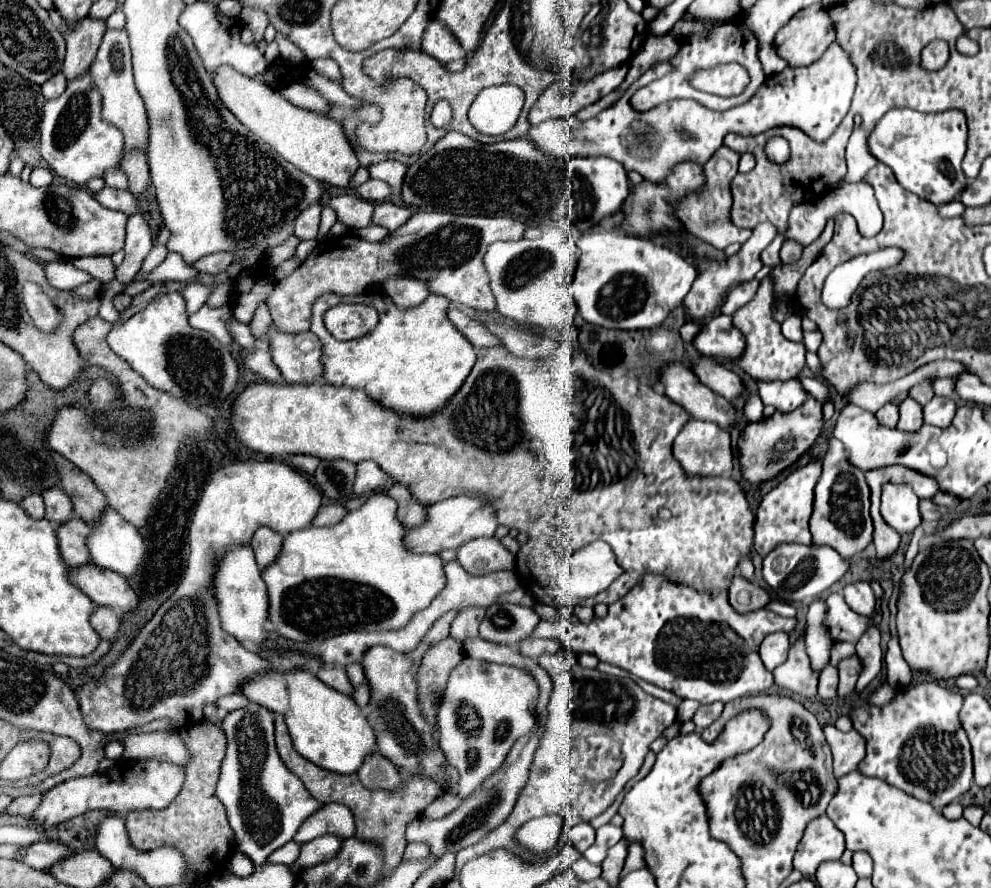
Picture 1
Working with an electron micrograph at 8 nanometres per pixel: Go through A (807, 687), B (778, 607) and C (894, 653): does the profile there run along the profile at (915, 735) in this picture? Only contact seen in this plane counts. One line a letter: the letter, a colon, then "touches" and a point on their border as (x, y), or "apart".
A: apart
B: apart
C: touches (905, 684)

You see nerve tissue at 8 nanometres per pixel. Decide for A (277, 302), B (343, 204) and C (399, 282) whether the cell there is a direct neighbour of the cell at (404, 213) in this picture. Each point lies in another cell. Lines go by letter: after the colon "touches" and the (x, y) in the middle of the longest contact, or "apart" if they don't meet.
A: touches (403, 223)
B: touches (373, 213)
C: apart

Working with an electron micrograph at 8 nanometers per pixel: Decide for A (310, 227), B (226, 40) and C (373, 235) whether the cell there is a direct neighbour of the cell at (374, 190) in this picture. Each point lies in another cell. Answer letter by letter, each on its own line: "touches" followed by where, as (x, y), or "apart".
A: apart
B: apart
C: apart

